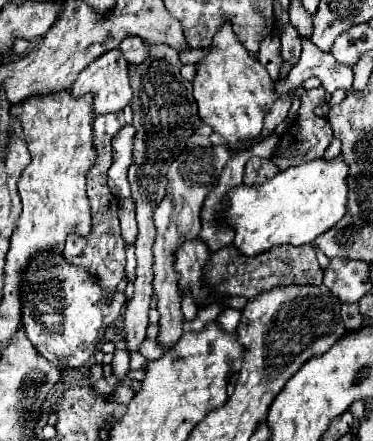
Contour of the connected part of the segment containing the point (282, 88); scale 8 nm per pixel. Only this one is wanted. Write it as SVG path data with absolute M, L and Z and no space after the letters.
M301 38L301 44L303 52L299 62L291 68L289 76L275 86L279 96L293 92L311 76L317 76L329 94L333 94L337 88L349 90L352 87L353 70L347 64L337 62L330 53L319 52L309 38Z

